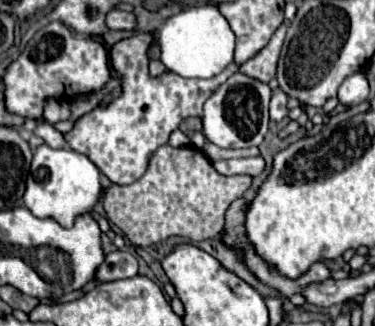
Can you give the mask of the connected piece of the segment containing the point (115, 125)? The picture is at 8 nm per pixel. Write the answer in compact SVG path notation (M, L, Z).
M136 34L116 42L110 48L110 64L116 70L122 92L112 98L106 108L96 108L94 112L82 116L70 132L64 134L66 144L86 154L114 184L128 186L140 180L150 164L152 154L168 144L168 136L180 126L180 120L188 116L200 116L204 102L210 94L226 80L226 72L210 80L178 78L178 74L164 72L162 76L148 74L148 44L150 34Z

